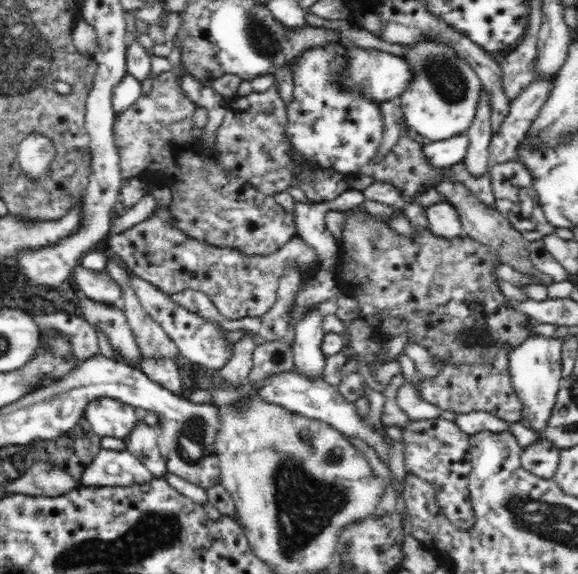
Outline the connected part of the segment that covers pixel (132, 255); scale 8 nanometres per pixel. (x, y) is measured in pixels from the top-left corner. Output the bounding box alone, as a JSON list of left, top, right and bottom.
[104,207,320,319]

